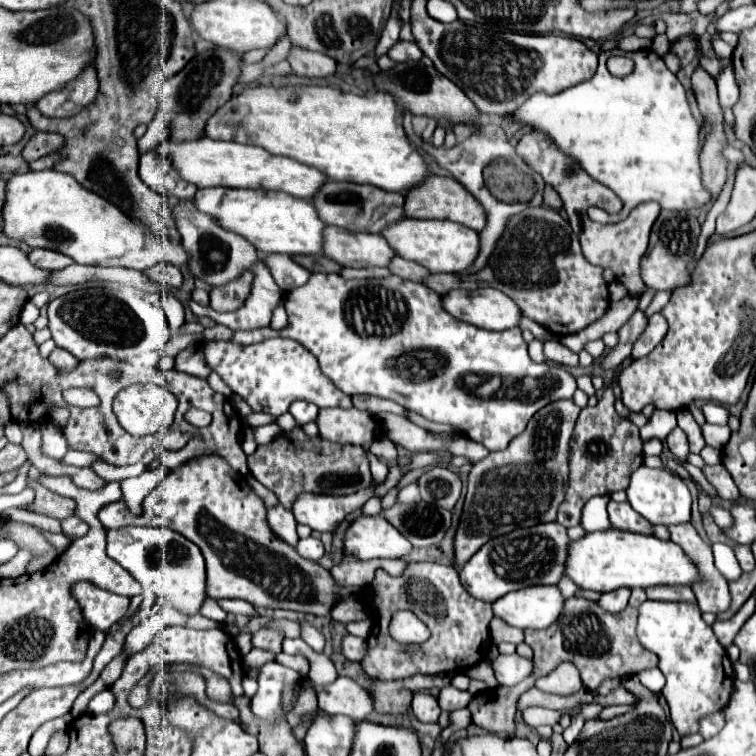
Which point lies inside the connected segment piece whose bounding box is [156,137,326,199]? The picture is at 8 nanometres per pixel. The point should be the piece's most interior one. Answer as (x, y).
(207, 163)

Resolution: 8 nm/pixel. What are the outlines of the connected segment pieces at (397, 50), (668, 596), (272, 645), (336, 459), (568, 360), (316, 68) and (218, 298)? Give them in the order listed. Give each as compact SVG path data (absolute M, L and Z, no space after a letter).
M398 41L390 53L388 53L390 59L398 61L398 63L404 63L404 61L420 61L424 57L422 49L416 45L416 43L410 43L410 41Z
M652 587L646 589L646 595L654 601L684 601L696 605L696 595L690 587Z
M260 629L252 635L252 647L266 649L266 651L272 651L274 655L278 655L282 651L282 635L276 631Z
M300 427L290 433L282 433L272 443L262 445L248 457L250 473L276 493L284 509L292 509L292 501L304 491L322 491L322 481L334 479L334 495L350 495L372 485L372 475L368 461L364 459L364 449L356 445L330 443L320 437L306 437Z
M546 341L544 343L544 355L552 363L562 363L564 367L578 367L578 355L572 353L568 347L564 347L560 341Z
M292 47L290 57L288 57L292 69L300 77L314 77L314 79L328 79L336 73L336 63L322 55L322 53L312 53L304 51L300 47Z
M244 271L236 281L212 287L210 305L216 311L234 311L234 309L238 309L250 293L250 283L252 283L252 273Z

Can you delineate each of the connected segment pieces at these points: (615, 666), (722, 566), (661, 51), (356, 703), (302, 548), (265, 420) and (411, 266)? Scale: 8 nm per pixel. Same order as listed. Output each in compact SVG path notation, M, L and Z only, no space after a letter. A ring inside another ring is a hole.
M582 597L566 599L560 621L542 631L524 631L524 641L534 651L534 671L538 671L538 675L548 675L560 663L570 661L580 671L582 685L586 689L598 689L606 679L624 679L644 669L658 667L658 657L646 651L636 639L636 617L638 611L630 605L620 613L608 613L596 601Z
M714 543L712 545L712 553L714 553L714 565L716 569L726 577L726 579L738 579L742 569L734 557L734 551L730 545L726 543Z
M662 33L662 35L656 35L654 39L652 39L652 51L656 53L656 55L666 55L668 53L668 49L670 49L670 41L666 39L666 35Z
M338 677L332 685L314 687L314 689L318 693L318 707L324 713L328 713L328 715L346 715L346 717L352 717L354 721L364 721L374 711L374 697L372 697L372 693L366 687L358 685L350 677Z
M306 537L306 539L300 539L300 541L298 541L296 551L298 551L302 557L310 559L310 561L318 561L318 559L324 555L324 545L322 545L322 541L316 539L316 537Z
M252 412L250 415L243 419L243 422L245 422L251 427L271 424L274 423L274 421L276 421L276 417L272 417L272 415L266 415L266 413L262 412Z
M394 257L388 265L388 269L402 277L402 279L408 279L408 281L416 281L416 283L422 283L426 277L430 277L430 271L424 269L422 265L414 263L414 261L408 261L408 259L402 259L402 257Z

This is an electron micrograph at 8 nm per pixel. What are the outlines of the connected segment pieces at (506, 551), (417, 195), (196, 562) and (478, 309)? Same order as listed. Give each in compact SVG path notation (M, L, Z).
M540 523L526 529L514 529L512 533L494 537L480 547L478 553L462 567L460 581L464 589L488 603L504 597L510 591L518 591L530 585L556 585L564 577L568 559L568 533L560 523Z
M430 175L420 187L414 187L410 193L406 193L406 217L412 219L448 219L460 225L466 225L474 231L482 231L486 225L486 209L472 197L472 193L466 193L466 189L452 177L438 177Z
M120 527L108 529L106 553L120 563L140 585L150 585L152 591L164 599L166 605L182 615L198 615L206 595L206 565L200 549L166 527Z
M456 289L442 297L442 305L448 313L464 323L472 323L480 329L506 331L518 327L522 315L520 307L496 289L464 291Z

